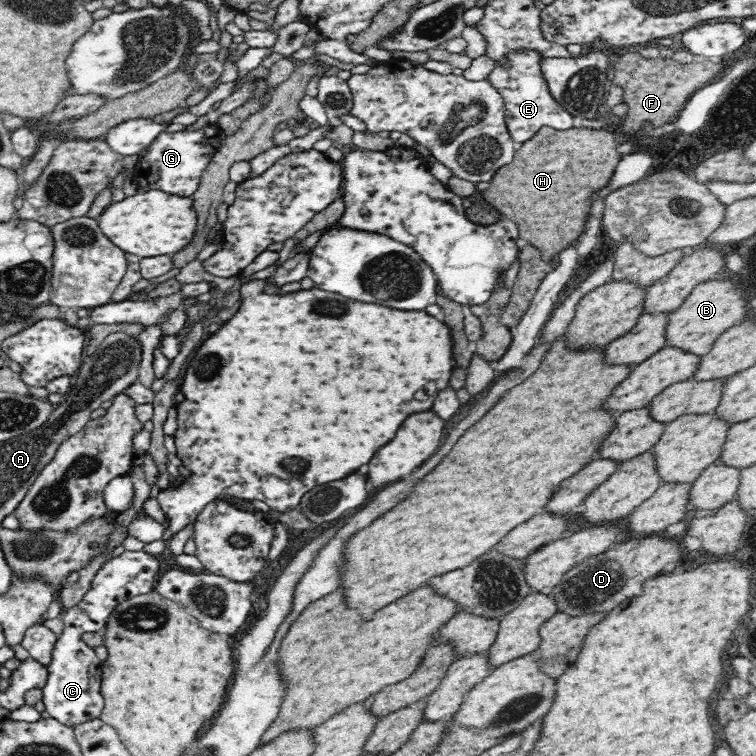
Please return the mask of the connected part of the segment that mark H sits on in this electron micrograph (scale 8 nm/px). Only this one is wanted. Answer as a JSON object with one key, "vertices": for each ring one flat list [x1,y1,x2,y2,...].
{"vertices":[[543,127,536,132,532,140,519,144,514,152,512,164,506,168,502,166,494,177,489,181,492,188,483,192,485,200,492,206,500,208,506,218,514,220,520,230,520,238,528,240,532,246,540,248,544,260,556,260,560,250,570,246,584,230,586,216,588,216,588,204,592,192,602,188,608,178,612,176,618,160,622,158,616,152,616,140,610,132,604,129,594,130,592,128,570,128,568,130,555,130,554,128]]}

